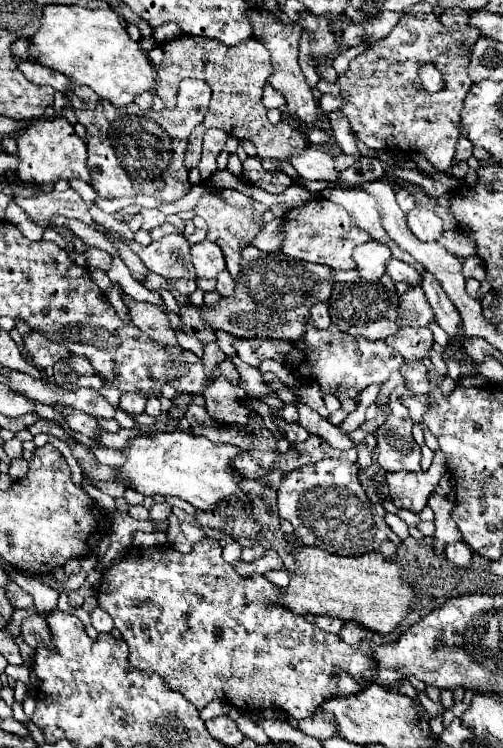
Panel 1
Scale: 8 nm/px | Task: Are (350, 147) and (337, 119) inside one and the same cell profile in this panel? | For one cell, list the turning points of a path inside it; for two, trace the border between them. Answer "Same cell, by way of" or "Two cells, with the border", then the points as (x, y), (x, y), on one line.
Same cell, by way of (341, 133)

